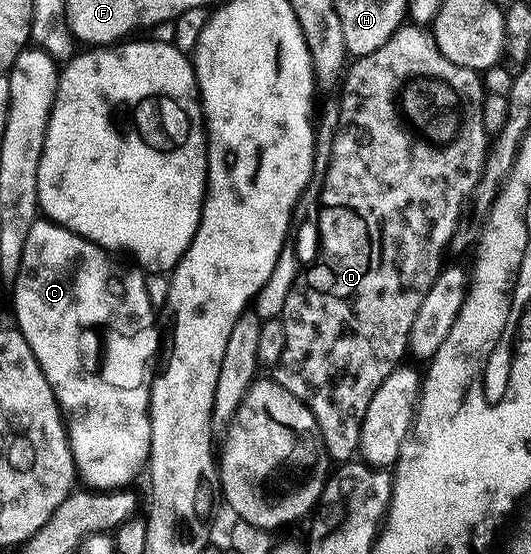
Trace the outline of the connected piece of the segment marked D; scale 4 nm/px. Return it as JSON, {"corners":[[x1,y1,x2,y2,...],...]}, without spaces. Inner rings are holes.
{"corners":[[404,23,384,43,384,47,376,47,372,55,364,55,349,62,341,82,342,102,338,105,339,129,334,133,334,142,330,145,330,162,326,165,326,174,322,177,322,190,318,193,318,201,322,206,318,209,318,241,322,250,318,253,318,262,311,269,303,268,295,279,292,291,288,291,288,299,284,299,284,311,281,321,284,323,284,355,278,360,272,377,282,384,297,399,307,405,308,411,316,419,316,427,322,436,323,447,331,462,345,463,355,460,360,443,361,423,368,403,375,395,377,388,392,371,403,364,402,356,407,356,410,347,412,322,416,319,416,311,420,311,420,303,424,303,424,295,435,288,438,272,442,269,442,252,447,252,452,235,456,231,458,218,474,189,484,168,488,163,486,157,486,135,488,128,482,118,482,100,484,88,479,70,457,66,440,53,433,32,429,28,421,29,418,25],[338,221,370,221,370,225,340,225]]}

